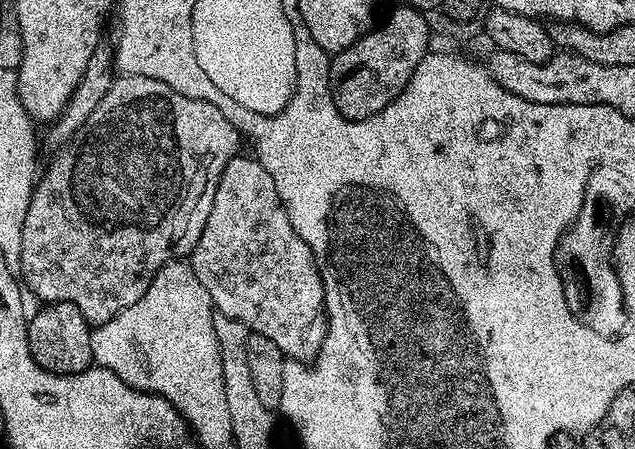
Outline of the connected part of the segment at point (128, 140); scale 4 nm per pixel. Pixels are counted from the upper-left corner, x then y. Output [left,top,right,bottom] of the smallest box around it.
[21,74,240,325]

